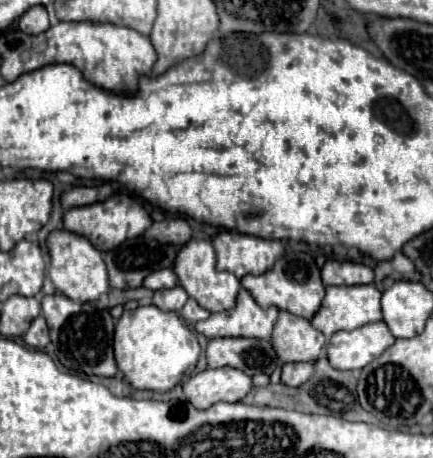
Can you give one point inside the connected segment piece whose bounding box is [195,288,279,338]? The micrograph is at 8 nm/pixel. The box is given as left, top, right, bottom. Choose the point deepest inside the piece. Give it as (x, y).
(246, 318)

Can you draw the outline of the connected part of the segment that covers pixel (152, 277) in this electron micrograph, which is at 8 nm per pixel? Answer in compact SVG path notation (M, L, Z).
M163 268L161 272L151 272L145 280L143 280L145 288L151 290L165 290L165 288L173 288L177 286L177 276L173 274L173 270Z

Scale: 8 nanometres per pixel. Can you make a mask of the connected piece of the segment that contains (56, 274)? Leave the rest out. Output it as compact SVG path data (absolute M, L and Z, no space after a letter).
M53 230L47 236L47 248L49 248L47 274L55 284L57 292L65 294L75 302L91 302L91 300L97 300L103 292L109 292L105 262L101 258L101 252L93 248L89 240L65 230Z

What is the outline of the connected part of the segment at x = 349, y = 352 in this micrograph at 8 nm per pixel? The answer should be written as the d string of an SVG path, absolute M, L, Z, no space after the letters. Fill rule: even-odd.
M385 322L365 324L351 332L337 332L331 338L329 362L337 370L361 370L365 364L373 362L385 348L395 342L395 336L389 332Z

